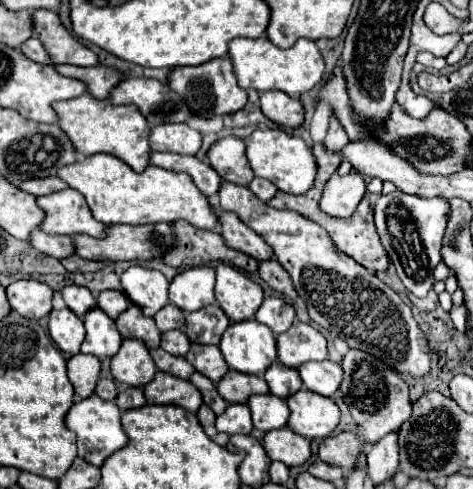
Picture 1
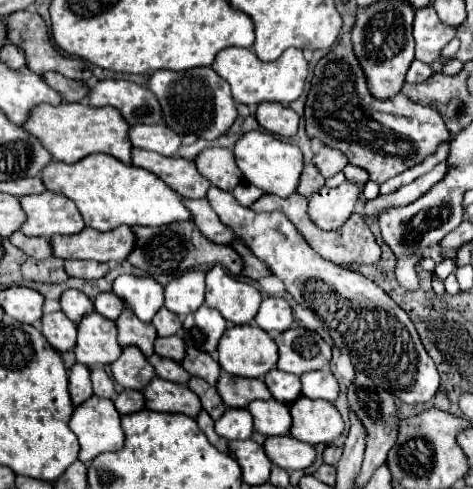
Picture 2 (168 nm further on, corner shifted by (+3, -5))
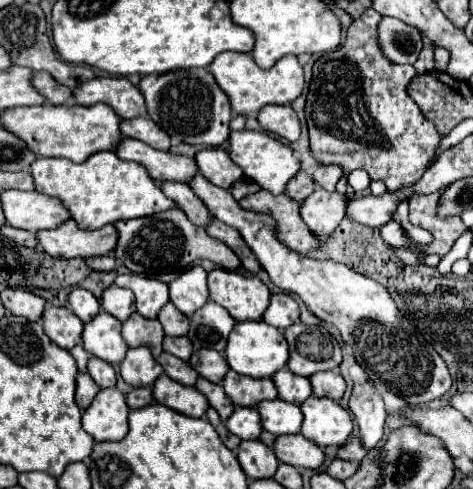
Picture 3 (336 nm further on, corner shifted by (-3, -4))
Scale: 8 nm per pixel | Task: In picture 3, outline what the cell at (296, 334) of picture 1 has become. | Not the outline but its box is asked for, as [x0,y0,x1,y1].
[286,320,342,376]

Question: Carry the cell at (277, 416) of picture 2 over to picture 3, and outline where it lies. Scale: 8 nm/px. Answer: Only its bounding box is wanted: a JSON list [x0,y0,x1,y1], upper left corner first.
[256,400,302,436]

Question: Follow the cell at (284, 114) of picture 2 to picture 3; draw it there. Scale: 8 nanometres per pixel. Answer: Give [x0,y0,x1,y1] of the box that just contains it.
[258,104,300,142]

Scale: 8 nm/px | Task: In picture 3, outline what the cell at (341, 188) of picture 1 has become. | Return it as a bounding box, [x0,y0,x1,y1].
[300,186,348,236]

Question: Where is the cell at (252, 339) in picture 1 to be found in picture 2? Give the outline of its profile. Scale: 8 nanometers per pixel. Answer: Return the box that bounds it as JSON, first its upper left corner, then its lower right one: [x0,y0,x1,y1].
[218,325,278,377]

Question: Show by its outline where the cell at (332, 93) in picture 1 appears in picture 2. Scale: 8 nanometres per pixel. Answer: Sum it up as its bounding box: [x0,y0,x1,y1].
[304,33,450,185]

